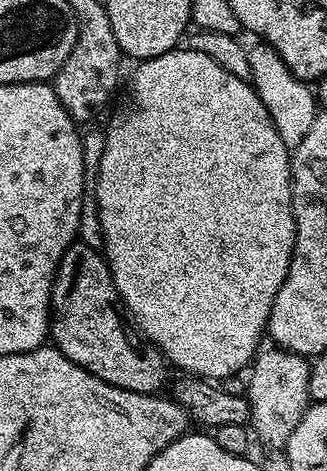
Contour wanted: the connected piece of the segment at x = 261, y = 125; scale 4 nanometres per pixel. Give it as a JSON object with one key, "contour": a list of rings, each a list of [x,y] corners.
{"contour":[[[174,49],[159,57],[142,59],[136,64],[137,72],[133,75],[129,96],[114,113],[109,127],[104,128],[103,157],[99,161],[97,185],[92,188],[91,193],[97,198],[99,205],[99,225],[103,229],[105,242],[103,254],[109,264],[109,272],[115,281],[115,289],[121,295],[124,310],[131,316],[140,334],[148,342],[154,343],[165,354],[166,360],[176,370],[178,367],[181,373],[188,373],[206,381],[225,381],[221,379],[231,378],[236,371],[244,372],[258,354],[262,346],[261,334],[263,337],[267,331],[271,305],[275,305],[275,297],[291,265],[297,236],[293,216],[291,151],[285,147],[276,132],[272,118],[250,80],[235,77],[235,73],[227,73],[223,65],[219,65],[202,51],[181,50]]]}

